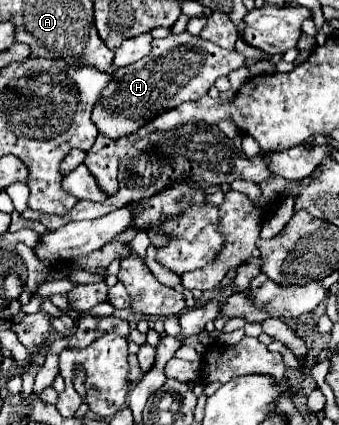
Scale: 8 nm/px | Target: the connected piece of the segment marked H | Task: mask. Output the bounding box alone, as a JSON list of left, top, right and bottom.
[91,31,245,139]

